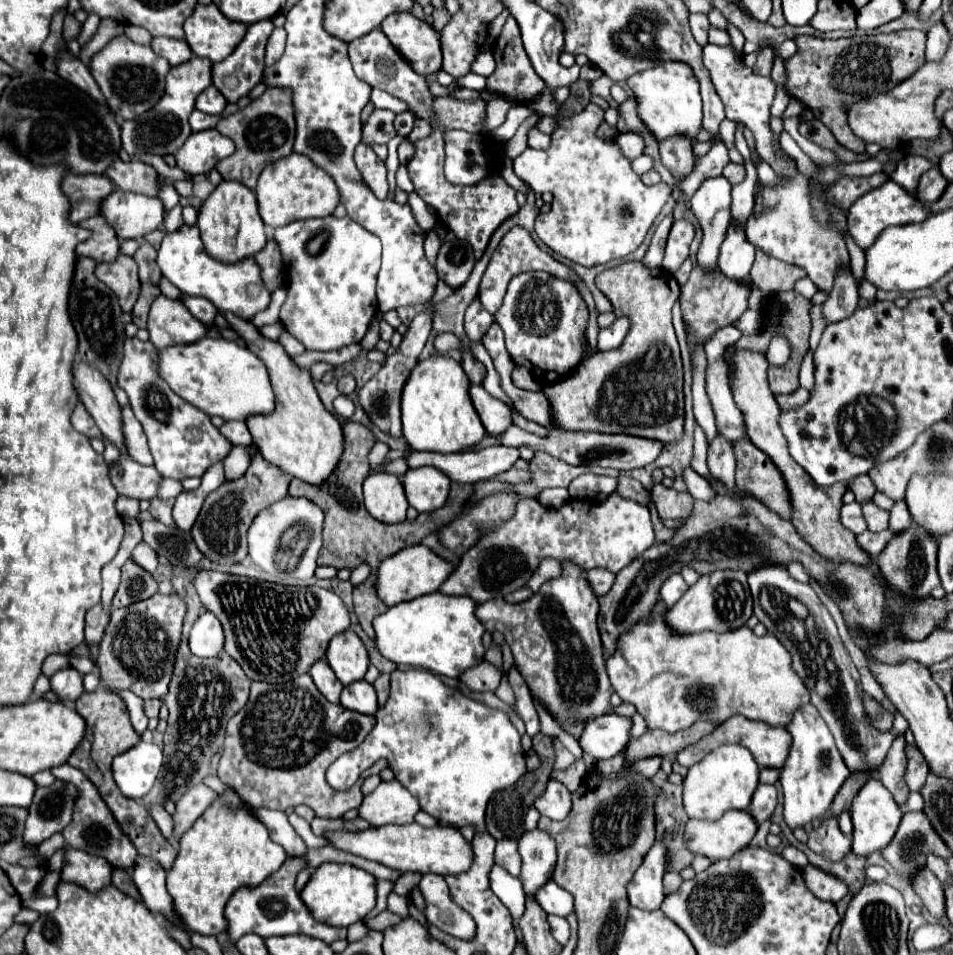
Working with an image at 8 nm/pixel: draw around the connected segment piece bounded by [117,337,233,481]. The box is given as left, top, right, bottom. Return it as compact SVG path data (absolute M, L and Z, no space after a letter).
M135 337L125 339L117 385L127 393L131 409L145 429L157 471L177 481L185 477L201 477L203 469L207 469L207 465L215 461L225 459L233 445L229 441L223 441L223 435L211 423L207 413L179 399L177 393L173 393L171 387L165 385L163 379L159 379L159 375L155 373L153 357L155 345L151 345L149 341L139 341Z

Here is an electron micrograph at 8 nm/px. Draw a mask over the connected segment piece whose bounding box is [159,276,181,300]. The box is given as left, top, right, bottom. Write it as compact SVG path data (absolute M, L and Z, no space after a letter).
M162 276L160 279L159 289L161 293L166 297L169 297L173 300L179 300L179 295L181 294L181 292L164 276Z

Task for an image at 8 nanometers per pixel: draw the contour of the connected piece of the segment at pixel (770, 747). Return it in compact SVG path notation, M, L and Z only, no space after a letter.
M735 715L735 717L727 719L727 721L723 721L721 725L717 725L717 729L715 729L713 733L709 733L707 737L703 737L701 741L697 741L695 745L683 749L683 751L677 755L675 761L681 763L681 765L685 765L685 767L691 767L691 765L695 765L697 761L701 761L701 757L705 757L713 747L719 747L719 745L723 745L723 743L739 743L739 745L747 747L747 749L753 753L753 757L755 757L755 761L757 761L759 767L775 767L775 769L779 769L779 767L785 763L787 755L789 755L791 735L789 735L789 731L787 731L785 727L781 727L781 725L773 727L773 725L767 725L767 723L761 723L761 721L751 721L751 719L743 717L743 715Z

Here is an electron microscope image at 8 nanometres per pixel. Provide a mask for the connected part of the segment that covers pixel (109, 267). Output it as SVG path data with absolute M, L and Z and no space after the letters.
M119 255L113 263L97 263L95 275L117 295L123 313L133 311L141 287L133 257Z

